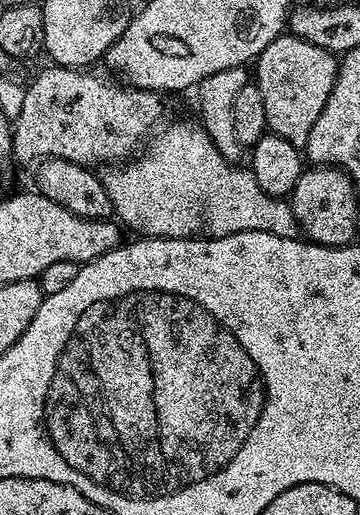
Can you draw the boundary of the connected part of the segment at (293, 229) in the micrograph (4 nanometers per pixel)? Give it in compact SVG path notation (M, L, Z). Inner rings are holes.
M177 121L174 125L167 126L153 142L151 141L148 142L149 150L147 145L140 155L124 163L114 164L100 174L107 195L111 195L116 220L122 226L130 225L137 232L134 234L144 234L146 238L196 238L205 234L209 237L226 237L243 231L267 231L280 237L298 236L295 211L291 211L288 200L267 195L263 187L255 183L252 168L240 169L240 164L225 159L200 124Z

